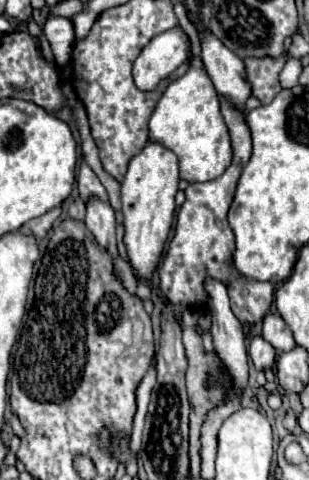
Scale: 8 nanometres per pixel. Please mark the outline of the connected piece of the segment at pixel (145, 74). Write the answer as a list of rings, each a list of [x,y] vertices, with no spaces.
[[[181,28],[155,36],[133,62],[135,86],[143,92],[155,90],[159,80],[165,80],[183,62],[187,62],[187,50],[189,38]]]

